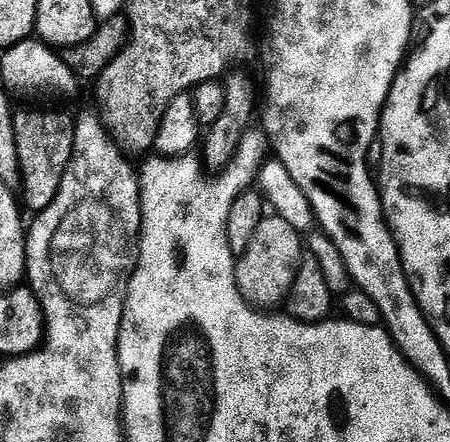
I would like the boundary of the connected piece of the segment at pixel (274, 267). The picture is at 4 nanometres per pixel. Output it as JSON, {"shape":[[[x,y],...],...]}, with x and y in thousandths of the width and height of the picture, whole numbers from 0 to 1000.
{"shape":[[[613,484],[587,486],[571,511],[549,570],[529,581],[522,600],[522,643],[540,676],[569,701],[611,701],[631,686],[647,663],[651,638],[660,629],[664,595],[678,577],[678,552],[669,527],[642,511],[629,491]]]}

